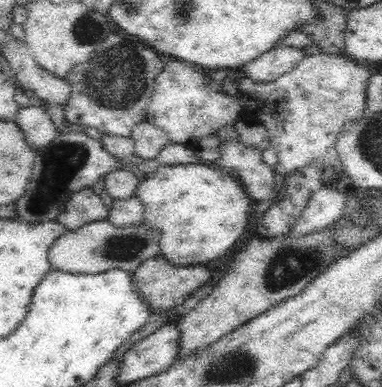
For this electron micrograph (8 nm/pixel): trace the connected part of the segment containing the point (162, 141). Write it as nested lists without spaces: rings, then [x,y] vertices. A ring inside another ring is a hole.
[[[144,120],[134,126],[131,137],[134,139],[134,154],[146,161],[153,158],[171,142],[168,133],[163,128]]]

